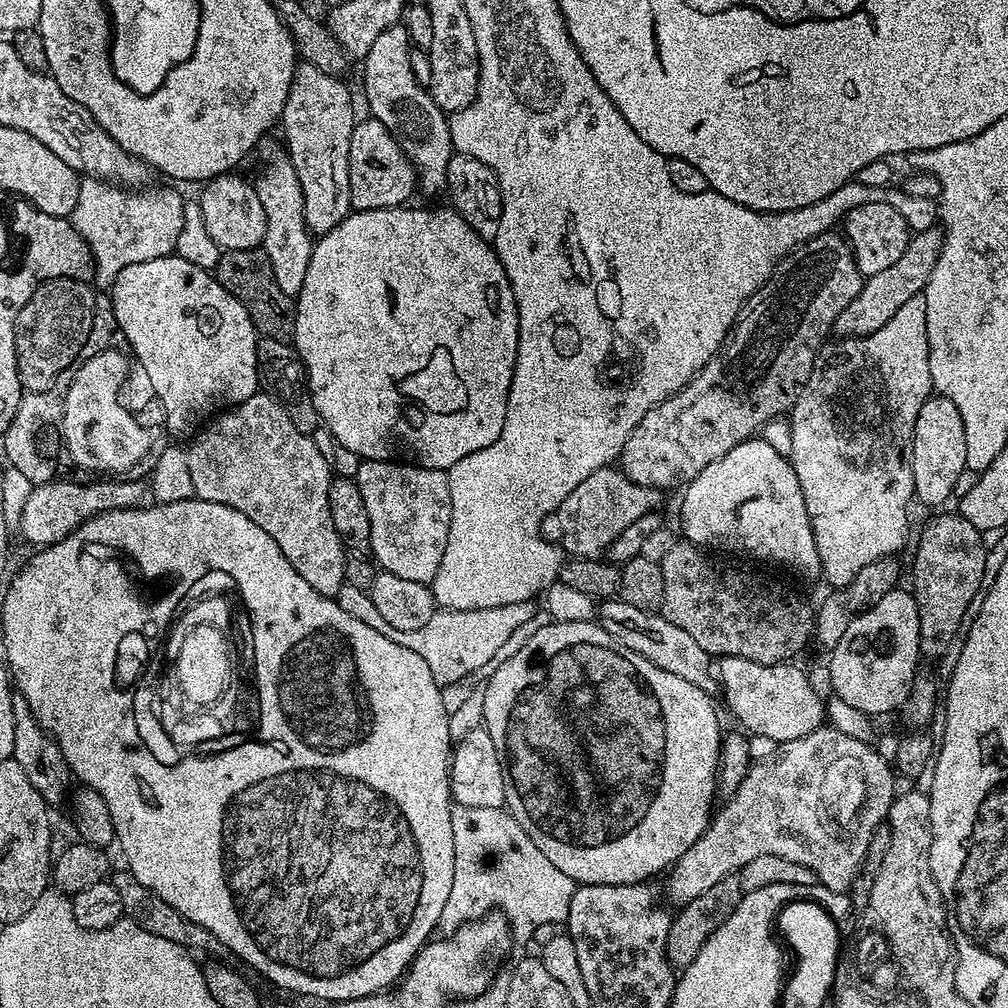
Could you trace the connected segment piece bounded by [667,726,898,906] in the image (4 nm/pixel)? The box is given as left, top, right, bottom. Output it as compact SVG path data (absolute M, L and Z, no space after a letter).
M821 726L802 738L777 743L770 758L753 763L742 786L727 799L724 809L713 815L698 842L672 865L667 873L669 898L676 906L694 902L698 894L706 894L710 886L739 873L746 862L762 858L762 854L790 858L790 862L798 862L798 866L806 866L812 871L823 887L837 894L847 893L868 856L876 827L887 821L892 801L898 795L892 776L893 765L880 758L871 743L850 738L831 726Z

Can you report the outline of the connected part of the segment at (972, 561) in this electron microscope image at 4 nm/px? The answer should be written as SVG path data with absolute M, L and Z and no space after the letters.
M959 514L936 516L920 534L916 557L912 560L912 585L910 591L918 606L918 626L920 627L920 651L932 662L939 661L946 654L947 646L961 625L962 614L966 613L971 600L982 591L982 570L986 566L986 540L982 533L966 518Z

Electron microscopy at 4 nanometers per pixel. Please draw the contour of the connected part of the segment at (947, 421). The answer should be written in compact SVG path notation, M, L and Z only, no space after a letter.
M933 394L926 402L922 402L922 410L918 410L918 422L914 422L912 473L915 499L921 500L924 504L944 504L951 501L954 482L964 468L966 468L966 426L962 426L962 414L958 414L958 406L950 402L948 396Z

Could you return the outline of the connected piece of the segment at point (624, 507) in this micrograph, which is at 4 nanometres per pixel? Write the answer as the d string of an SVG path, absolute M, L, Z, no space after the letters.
M619 467L596 468L594 474L573 484L570 491L564 494L564 499L549 511L542 525L542 532L547 539L558 542L569 557L600 558L607 553L614 538L618 538L618 534L626 530L626 526L638 522L642 514L657 507L660 496L661 493L655 488L630 482L630 478L626 478Z

